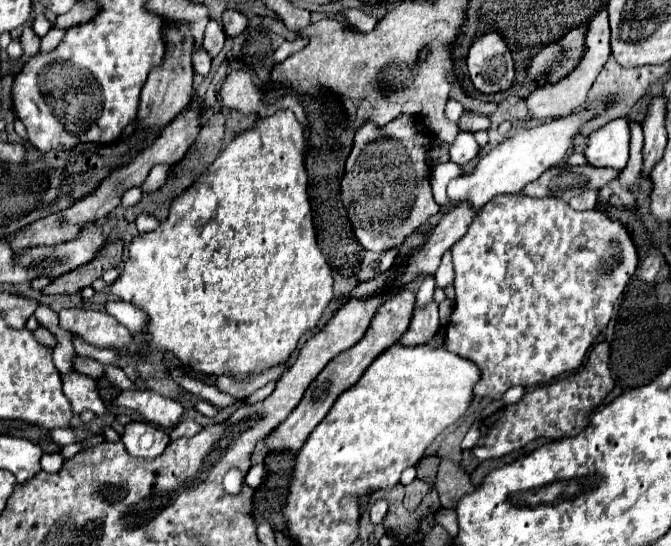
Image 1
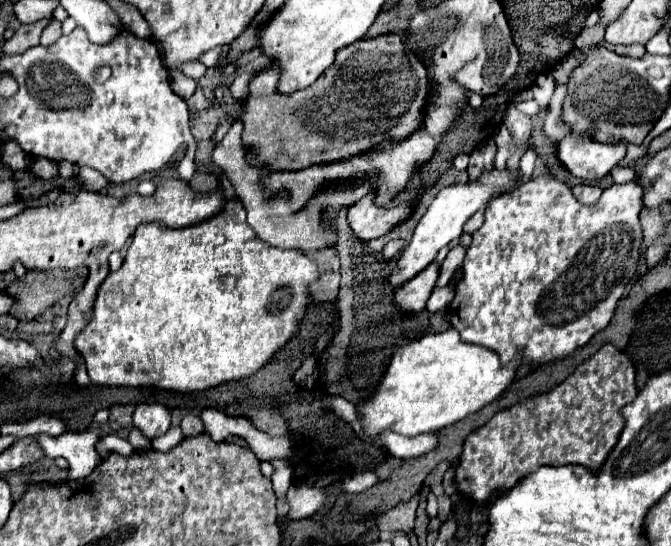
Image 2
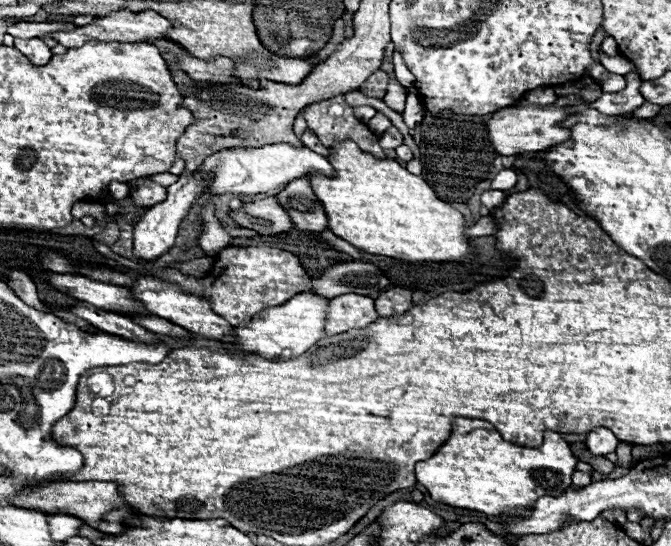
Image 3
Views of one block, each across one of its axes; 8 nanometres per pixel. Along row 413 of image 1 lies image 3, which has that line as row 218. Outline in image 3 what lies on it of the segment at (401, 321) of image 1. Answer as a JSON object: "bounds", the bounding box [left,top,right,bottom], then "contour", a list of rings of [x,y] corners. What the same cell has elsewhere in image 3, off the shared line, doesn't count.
{"bounds":[278,180,326,232],"contour":[[[292,180],[280,194],[278,202],[286,208],[286,212],[292,216],[292,222],[298,226],[298,230],[308,232],[324,232],[326,230],[326,212],[312,192],[310,180]]]}

